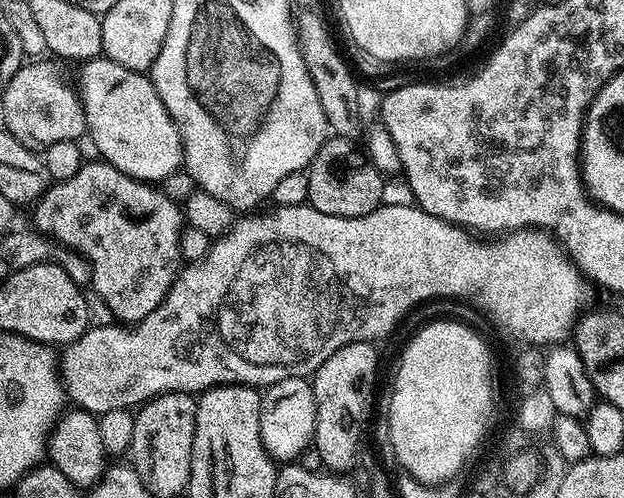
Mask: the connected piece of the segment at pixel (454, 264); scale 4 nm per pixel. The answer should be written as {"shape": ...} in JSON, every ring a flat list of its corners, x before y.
{"shape":[[394,203,391,205,391,207,386,206,387,205,380,205,375,209,375,211,368,213,364,217,352,217,351,219,348,217,332,217,328,213,320,213,316,208,309,205,303,205,300,207,275,206,273,208,274,211,268,212,267,215,258,215,262,213,254,213,249,217,239,218,237,222,235,222,234,226,231,227,225,235,215,238,213,242,211,242,210,247,207,248,202,258,187,262,185,264,186,268,183,266,181,270,175,274,173,282,170,284,169,289,166,290,166,296,160,301,160,305,156,309,152,309,152,313,148,313,148,317,137,320,136,325,131,326,134,327,131,329,131,331,125,331,125,329,122,328,125,326,122,325,114,325,118,327,97,327,97,325,94,325,87,329,87,331,84,332,82,336,75,341,75,343,69,344,69,346,63,350,66,352,64,352,63,355,60,355,60,378,64,384,65,394,69,396,69,398,71,395,71,397,78,402,75,404,77,404,81,410,91,412,98,417,102,417,102,414,104,414,105,411,110,411,113,409,113,407,122,407,125,405,125,403,134,403,133,405,138,405,145,400,152,399,154,396,162,394,164,391,175,391,176,393,197,396,203,391,209,391,211,387,225,387,227,385,245,385,255,389,265,389,271,387,271,385,276,381,284,381,288,377,296,377,297,379,301,379,303,377,313,376,314,372,320,369,320,365,324,365,324,361,328,361,328,357,332,357,332,353,336,353,336,349,340,349,344,345,348,345,349,343,368,343,371,341,379,341,378,339,384,338,385,335,388,334,389,331,392,330,402,318,405,317,406,311,412,310,417,303,422,303,425,301,425,299,436,298,437,295,439,295,439,297,442,299,467,299,468,302,475,303,480,310,487,311,487,313,490,314,491,317,503,327,504,330,511,331,511,333,514,334,518,339,523,339,522,343,526,345,533,345,541,349,546,349,551,345,565,344,567,340,571,338,572,332,574,331,576,324,580,319,580,314,578,315,578,302,585,297,586,287,584,284,582,284,583,272,580,270,579,264,575,262,575,260,571,258,571,256,567,254,565,250,563,250,557,238,554,238,555,240,549,239,549,237,545,235,547,232,542,229,510,229,507,230,501,237,490,237,487,238,490,239,487,241,487,243,481,243,480,240,473,239,473,237,470,236,473,234,471,234,467,228,459,226,456,223,450,223,447,219,432,217,427,213,427,211,417,205,401,207,400,204]]}

